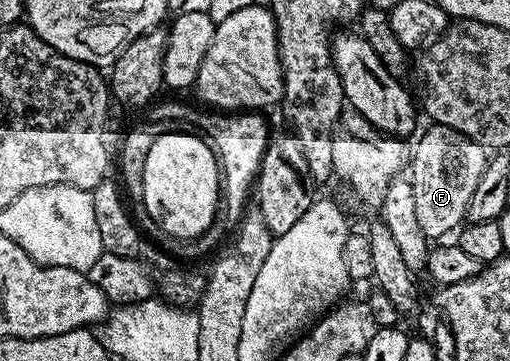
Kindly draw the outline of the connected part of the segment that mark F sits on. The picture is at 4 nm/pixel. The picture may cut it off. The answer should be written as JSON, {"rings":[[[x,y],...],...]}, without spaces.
{"rings":[[[433,124],[423,132],[416,137],[417,148],[415,144],[411,152],[411,179],[415,190],[415,215],[419,217],[419,230],[423,230],[425,237],[434,238],[433,236],[445,236],[449,231],[452,233],[462,227],[471,194],[475,194],[479,178],[483,178],[487,152],[462,132],[445,128],[442,124]]]}

